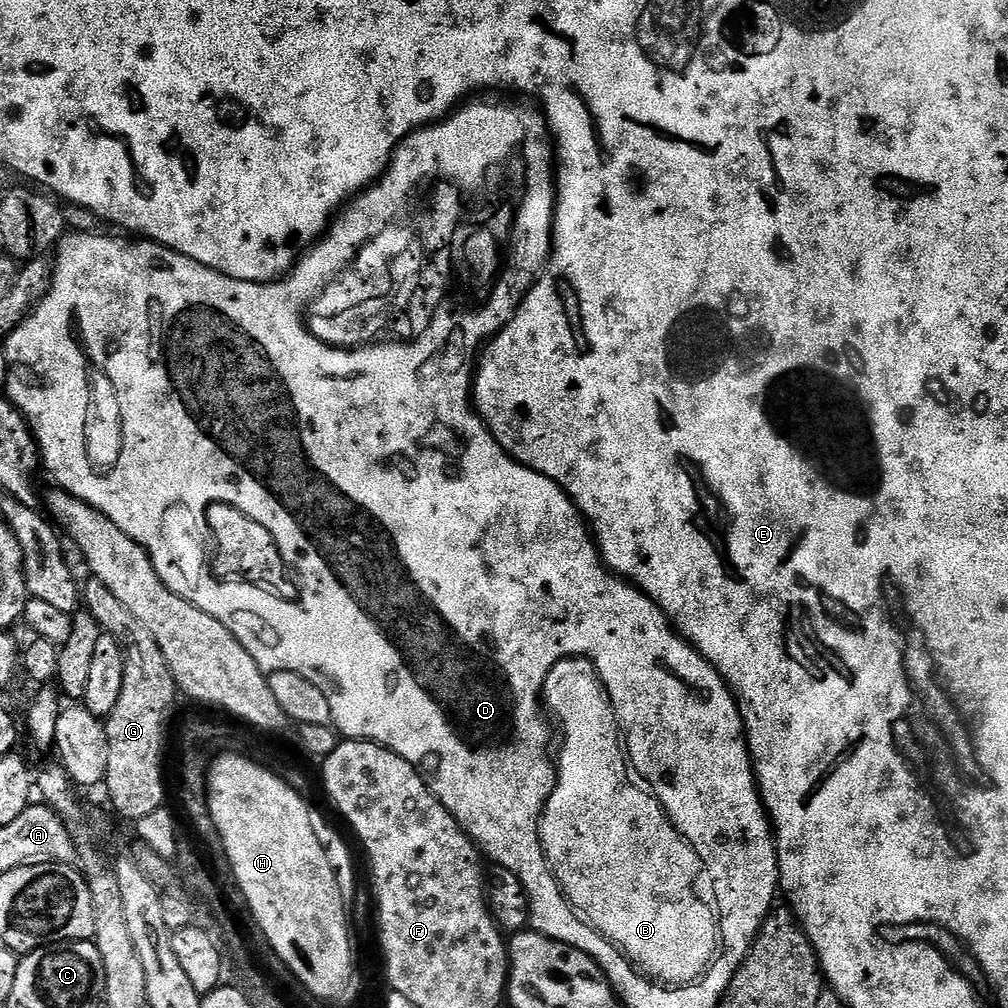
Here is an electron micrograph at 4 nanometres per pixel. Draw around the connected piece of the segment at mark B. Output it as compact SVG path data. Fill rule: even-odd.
M569 658L559 660L550 670L550 674L544 683L542 704L545 709L552 711L554 719L560 723L560 732L564 735L564 745L560 748L560 765L555 765L556 785L550 794L550 798L544 803L544 812L540 815L540 845L544 851L544 861L547 862L545 872L548 872L548 880L556 884L556 896L564 900L564 908L588 928L588 932L596 932L648 988L660 988L660 992L688 992L688 988L696 988L696 984L704 984L708 980L708 972L724 960L724 952L728 952L728 944L724 944L724 912L720 912L720 896L716 896L716 882L712 888L712 900L704 900L696 892L696 876L698 868L703 863L691 848L688 841L680 837L680 832L672 825L672 821L664 812L659 800L652 795L651 791L634 775L629 761L626 759L625 749L622 747L622 737L619 728L616 727L616 715L612 709L612 703L608 697L608 691L604 683L600 681L600 675L596 666L583 658Z

